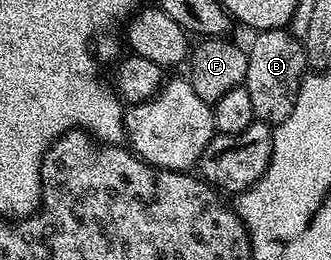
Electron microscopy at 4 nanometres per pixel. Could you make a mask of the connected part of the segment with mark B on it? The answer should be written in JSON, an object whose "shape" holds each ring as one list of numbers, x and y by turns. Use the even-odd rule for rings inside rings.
{"shape":[[291,30,262,31,255,38,252,47,247,48,248,68,244,88,250,93,257,120,275,125,286,121,286,117,290,117,290,109,294,109,294,101,308,67,308,58,303,42]]}

